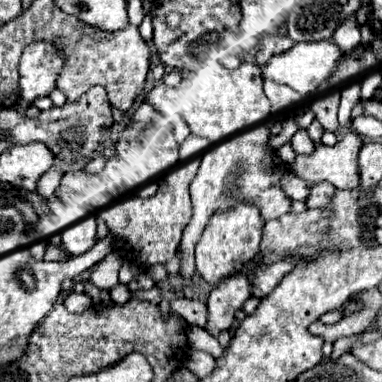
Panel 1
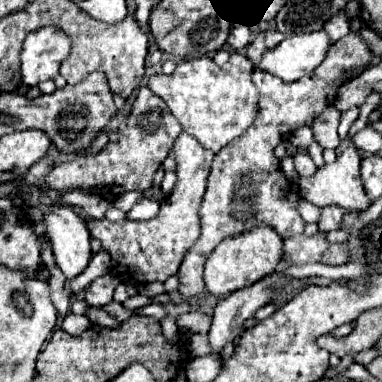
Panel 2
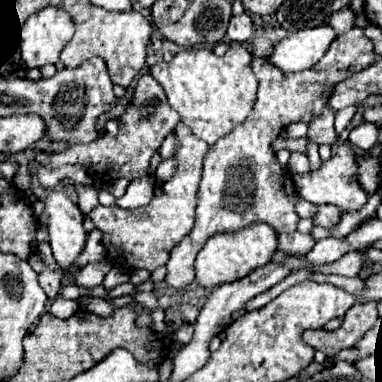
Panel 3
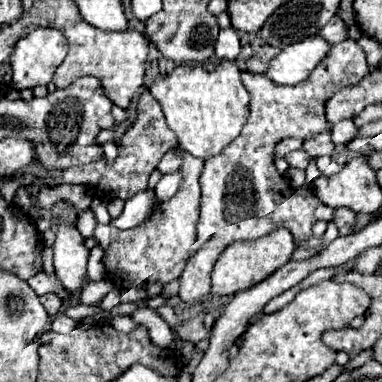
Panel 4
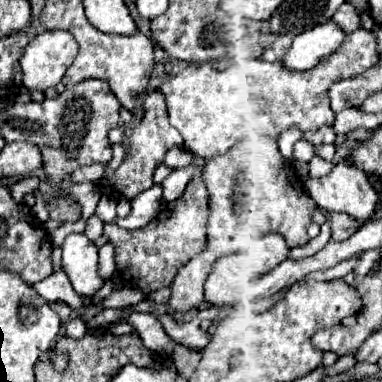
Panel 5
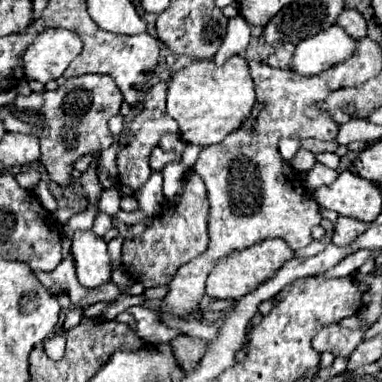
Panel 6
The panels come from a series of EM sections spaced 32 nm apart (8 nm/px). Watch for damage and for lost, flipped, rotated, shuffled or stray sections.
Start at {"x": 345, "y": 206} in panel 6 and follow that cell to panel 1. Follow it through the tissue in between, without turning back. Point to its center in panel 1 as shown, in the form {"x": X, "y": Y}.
{"x": 335, "y": 165}

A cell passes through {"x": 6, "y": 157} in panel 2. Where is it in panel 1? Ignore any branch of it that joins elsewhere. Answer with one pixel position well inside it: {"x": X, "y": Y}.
{"x": 20, "y": 167}

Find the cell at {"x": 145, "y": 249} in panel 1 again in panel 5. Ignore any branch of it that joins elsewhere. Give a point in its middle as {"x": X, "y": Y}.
{"x": 148, "y": 259}

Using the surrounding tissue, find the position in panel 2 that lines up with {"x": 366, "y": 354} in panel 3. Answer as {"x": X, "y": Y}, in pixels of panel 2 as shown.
{"x": 379, "y": 357}

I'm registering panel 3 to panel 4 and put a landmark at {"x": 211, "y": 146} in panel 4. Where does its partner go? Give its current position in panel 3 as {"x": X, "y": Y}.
{"x": 215, "y": 130}

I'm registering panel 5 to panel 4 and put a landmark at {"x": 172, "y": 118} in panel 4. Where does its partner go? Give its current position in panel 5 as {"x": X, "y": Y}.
{"x": 177, "y": 116}

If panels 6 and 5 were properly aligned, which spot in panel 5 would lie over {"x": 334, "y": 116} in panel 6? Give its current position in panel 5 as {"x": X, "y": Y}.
{"x": 330, "y": 107}

